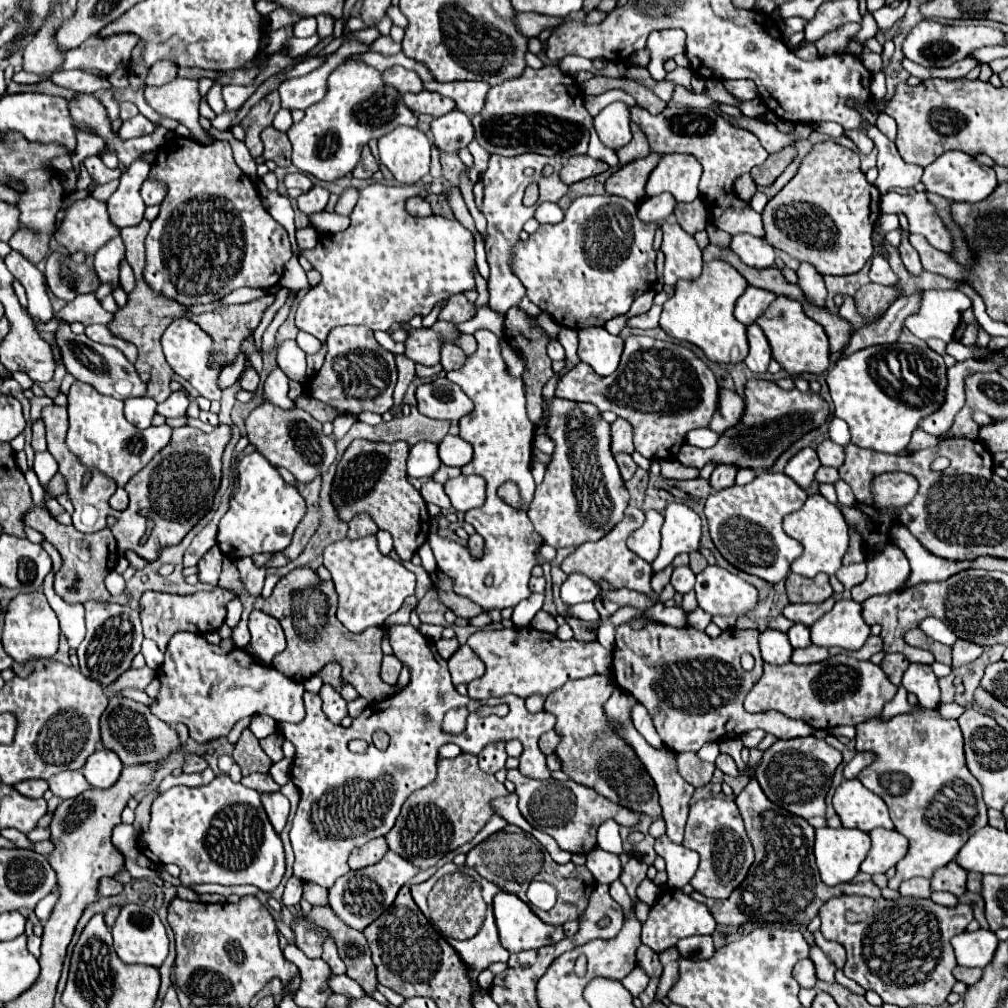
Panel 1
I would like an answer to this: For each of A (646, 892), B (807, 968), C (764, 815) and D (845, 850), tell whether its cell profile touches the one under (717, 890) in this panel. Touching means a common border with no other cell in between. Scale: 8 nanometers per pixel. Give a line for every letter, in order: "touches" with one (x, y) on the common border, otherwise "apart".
A: apart
B: apart
C: touches (751, 864)
D: apart

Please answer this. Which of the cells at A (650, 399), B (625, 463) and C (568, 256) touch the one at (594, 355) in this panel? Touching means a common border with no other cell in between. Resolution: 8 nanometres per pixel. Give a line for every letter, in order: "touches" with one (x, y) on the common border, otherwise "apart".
A: touches (596, 371)
B: apart
C: touches (592, 326)

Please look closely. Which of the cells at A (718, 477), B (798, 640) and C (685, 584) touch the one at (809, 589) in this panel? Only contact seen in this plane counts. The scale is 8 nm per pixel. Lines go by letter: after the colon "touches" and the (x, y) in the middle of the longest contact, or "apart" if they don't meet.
A: apart
B: apart
C: apart

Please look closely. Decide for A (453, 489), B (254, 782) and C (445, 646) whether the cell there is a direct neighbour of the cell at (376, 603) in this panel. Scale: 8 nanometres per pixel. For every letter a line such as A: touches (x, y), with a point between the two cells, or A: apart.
A: apart
B: apart
C: apart

